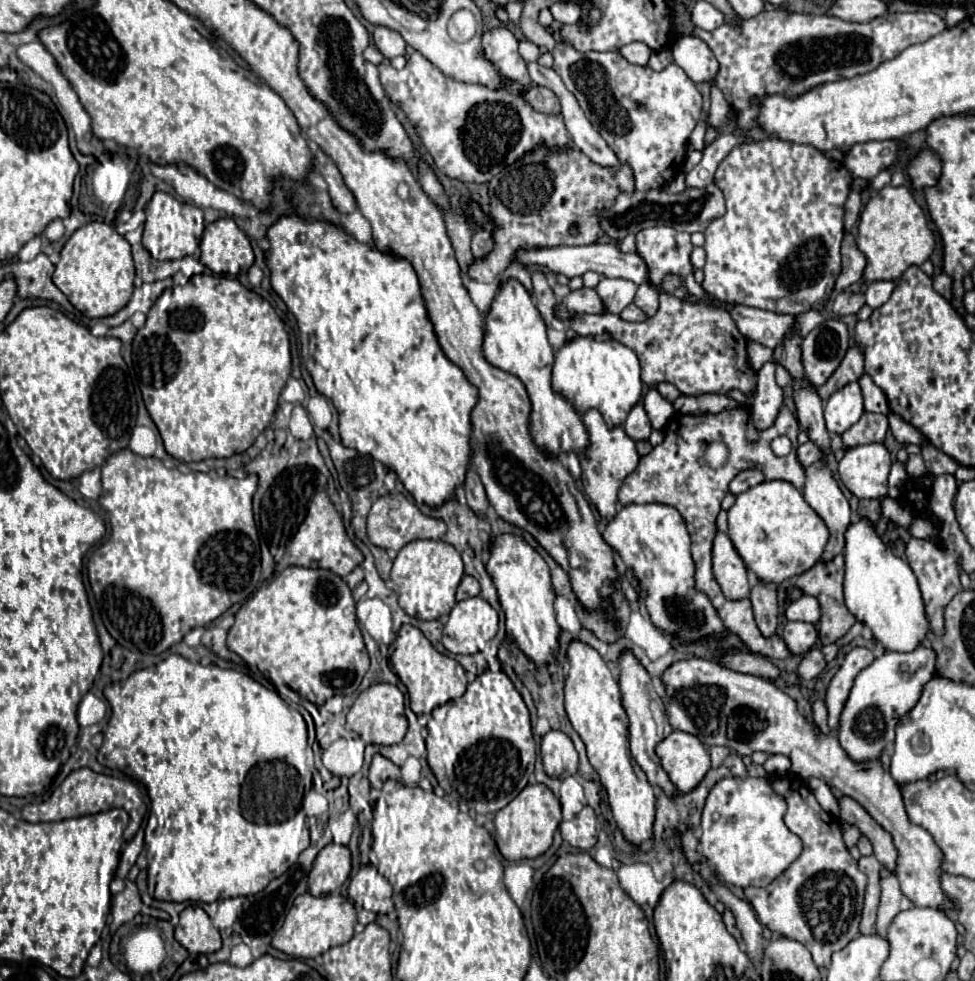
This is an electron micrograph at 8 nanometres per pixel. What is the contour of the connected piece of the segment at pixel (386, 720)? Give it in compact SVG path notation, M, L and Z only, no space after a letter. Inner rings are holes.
M377 683L371 685L369 689L365 689L357 701L353 703L353 707L347 713L347 729L359 733L359 737L365 743L373 743L373 745L395 745L401 743L401 739L407 733L407 717L403 715L405 711L405 699L403 693L389 683Z

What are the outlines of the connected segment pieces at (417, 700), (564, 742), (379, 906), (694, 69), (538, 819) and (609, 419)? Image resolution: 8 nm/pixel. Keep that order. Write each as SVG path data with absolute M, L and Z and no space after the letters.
M403 625L391 645L391 667L401 683L407 687L411 709L415 715L431 713L435 707L445 705L465 693L467 679L465 669L451 657L441 655L429 639L413 625Z
M553 729L547 735L543 735L541 759L543 759L545 773L553 779L565 779L569 775L575 775L579 767L573 741L565 733Z
M365 865L349 883L349 897L363 909L373 913L387 913L393 909L391 883L379 875L373 865Z
M683 37L673 45L675 63L687 73L693 83L711 83L719 73L719 63L705 41L697 37Z
M543 783L527 785L507 807L497 811L497 815L495 815L495 843L507 861L539 857L551 847L553 833L559 827L559 821L561 821L561 803L553 795L553 791Z
M579 337L575 341L563 343L555 355L553 367L553 389L563 395L577 413L597 409L609 429L623 425L627 413L639 403L643 393L643 383L639 377L637 355L619 341L597 341L593 337Z

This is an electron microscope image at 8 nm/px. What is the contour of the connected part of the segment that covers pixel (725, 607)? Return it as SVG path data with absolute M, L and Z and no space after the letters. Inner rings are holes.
M787 407L781 409L781 413L773 425L773 431L769 429L767 435L759 433L753 427L749 409L735 409L735 411L723 411L719 415L701 415L701 417L679 413L665 427L665 441L661 445L653 447L653 451L639 461L637 469L631 475L627 475L627 479L623 481L623 485L619 489L617 503L621 507L631 505L631 503L663 503L663 505L675 507L683 515L689 535L691 535L691 553L693 553L693 561L697 567L697 573L695 573L697 589L711 597L723 623L735 635L739 635L751 651L759 651L759 653L771 655L775 659L785 659L789 653L789 647L777 635L771 637L771 641L767 641L759 633L755 619L753 619L749 597L745 597L741 601L729 601L721 593L721 587L711 571L711 541L717 533L715 517L721 511L721 501L727 495L727 487L737 473L745 471L745 469L759 469L767 481L781 479L781 481L789 481L797 489L803 489L805 469L799 465L795 451L791 451L787 457L777 457L771 451L771 441L779 435L787 435L791 439L793 447L795 449L799 447L799 443L797 443L799 423ZM713 441L723 441L729 447L729 459L727 459L725 467L721 467L721 469L711 469L703 461L703 453L705 453L707 445Z

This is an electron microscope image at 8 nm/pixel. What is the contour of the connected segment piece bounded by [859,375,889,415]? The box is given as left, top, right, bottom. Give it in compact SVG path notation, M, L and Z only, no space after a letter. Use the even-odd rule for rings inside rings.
M863 375L859 379L859 385L863 389L863 397L865 397L865 411L873 411L873 413L889 413L889 403L885 393L871 381L871 377Z

